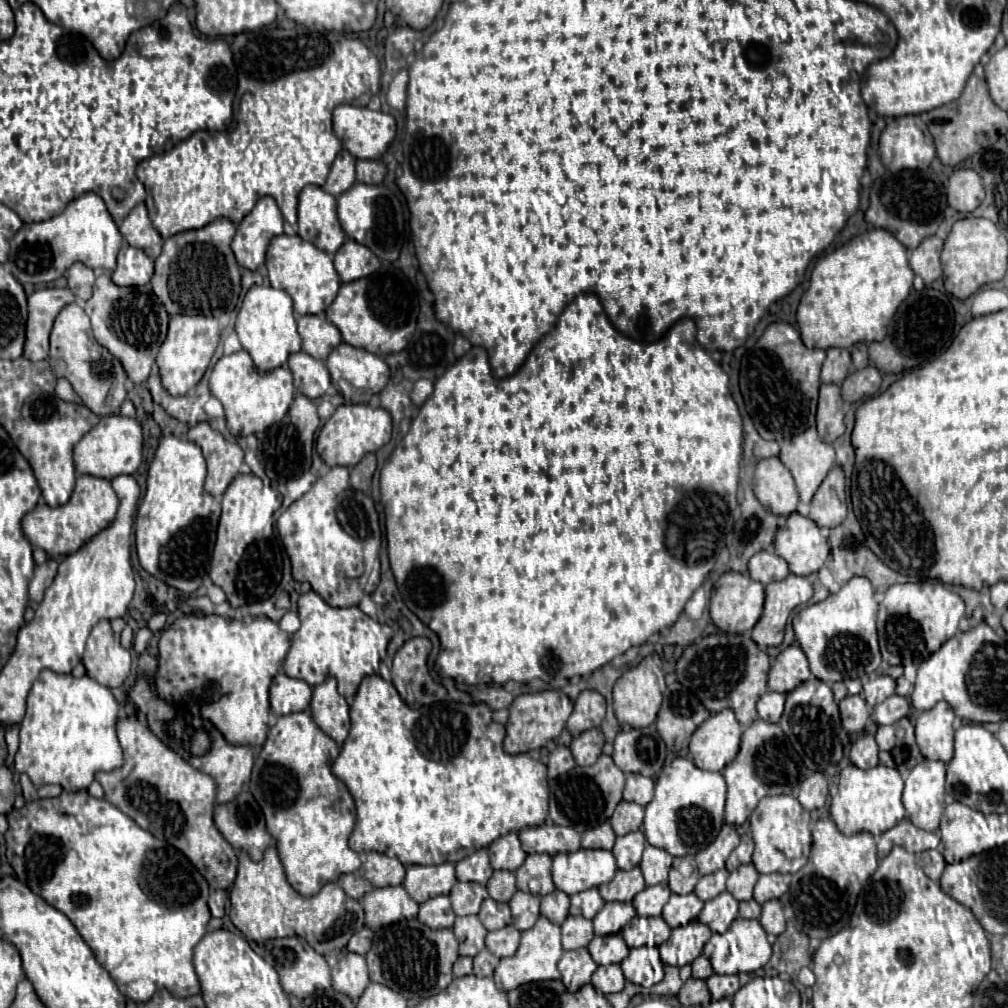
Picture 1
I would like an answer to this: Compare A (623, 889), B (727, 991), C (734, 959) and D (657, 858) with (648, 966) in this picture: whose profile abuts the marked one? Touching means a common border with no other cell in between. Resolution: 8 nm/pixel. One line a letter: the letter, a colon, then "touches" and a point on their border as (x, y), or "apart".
A: apart
B: apart
C: apart
D: apart

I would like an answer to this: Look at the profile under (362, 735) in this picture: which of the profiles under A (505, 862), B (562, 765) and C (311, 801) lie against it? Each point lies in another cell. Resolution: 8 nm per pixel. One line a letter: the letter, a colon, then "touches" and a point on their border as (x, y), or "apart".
A: touches (499, 837)
B: touches (546, 772)
C: touches (351, 797)

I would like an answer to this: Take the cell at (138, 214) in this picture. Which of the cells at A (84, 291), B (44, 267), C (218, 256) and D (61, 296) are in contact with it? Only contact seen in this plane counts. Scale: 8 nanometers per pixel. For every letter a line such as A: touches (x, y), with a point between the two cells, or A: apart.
A: apart
B: touches (120, 231)
C: touches (161, 250)
D: apart

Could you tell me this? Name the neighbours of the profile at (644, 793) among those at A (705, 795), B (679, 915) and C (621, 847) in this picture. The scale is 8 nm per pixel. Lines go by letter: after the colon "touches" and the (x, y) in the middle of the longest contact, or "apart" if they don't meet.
A: touches (653, 792)
B: apart
C: apart

